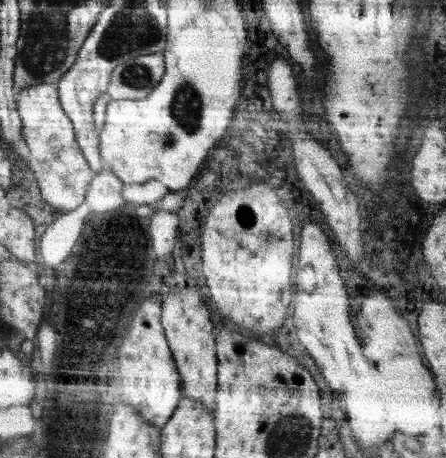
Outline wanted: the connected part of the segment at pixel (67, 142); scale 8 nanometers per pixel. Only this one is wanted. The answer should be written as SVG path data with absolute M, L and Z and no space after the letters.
M57 83L24 87L16 92L16 97L27 166L36 177L43 200L51 207L52 212L57 209L69 211L78 208L96 174L90 170L75 140L73 124L58 98Z

